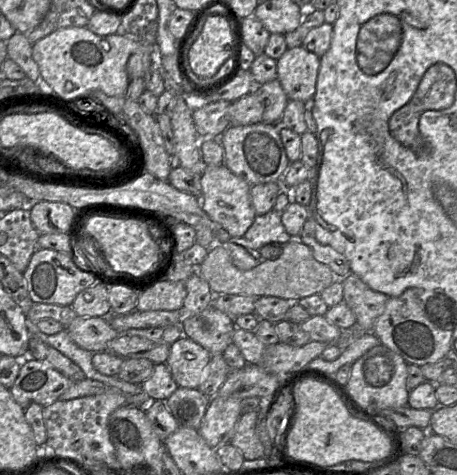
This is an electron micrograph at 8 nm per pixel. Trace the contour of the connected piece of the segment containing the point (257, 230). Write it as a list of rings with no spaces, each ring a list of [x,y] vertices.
[[[274,209],[264,215],[256,215],[253,224],[243,237],[258,252],[268,243],[286,244],[293,239],[282,223],[281,213]]]

